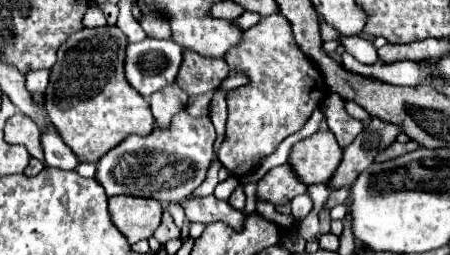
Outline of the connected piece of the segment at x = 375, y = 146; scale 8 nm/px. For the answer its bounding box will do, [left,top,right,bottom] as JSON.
[329,117,403,189]

